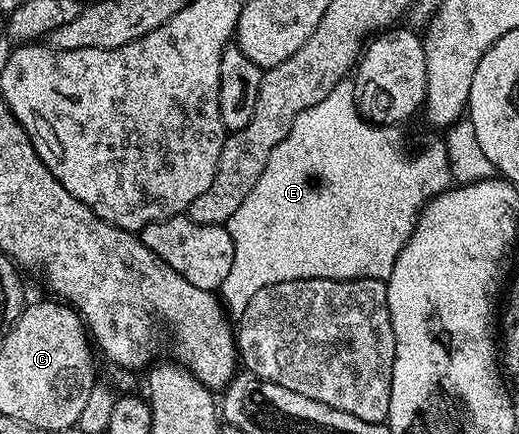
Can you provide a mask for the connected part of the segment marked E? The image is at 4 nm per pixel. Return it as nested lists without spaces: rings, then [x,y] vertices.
[[[344,80],[321,100],[321,104],[313,104],[313,108],[305,108],[293,120],[293,128],[289,128],[289,136],[273,148],[273,153],[269,155],[269,164],[265,164],[265,172],[261,172],[261,177],[257,179],[257,184],[253,184],[249,196],[245,196],[238,207],[237,212],[227,221],[227,231],[233,240],[233,265],[229,268],[229,276],[225,276],[221,287],[221,301],[232,315],[238,316],[245,312],[245,304],[261,292],[269,284],[281,284],[285,280],[309,280],[310,278],[328,278],[329,280],[353,280],[354,278],[377,278],[385,280],[393,272],[393,264],[397,264],[397,256],[401,256],[401,248],[409,240],[411,233],[415,231],[415,226],[419,223],[419,213],[423,211],[426,203],[432,198],[443,193],[452,185],[453,179],[450,172],[449,156],[446,155],[446,144],[443,140],[431,142],[424,150],[419,150],[416,154],[407,154],[403,147],[403,134],[399,126],[373,126],[359,114],[359,109],[355,107],[355,83],[351,80]]]

